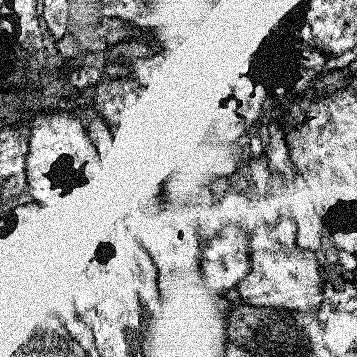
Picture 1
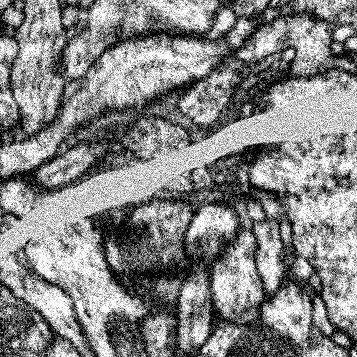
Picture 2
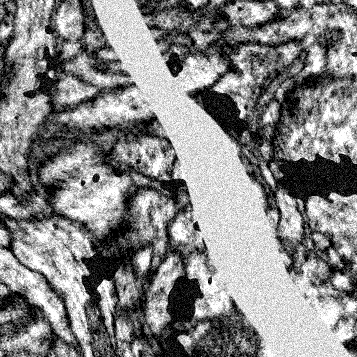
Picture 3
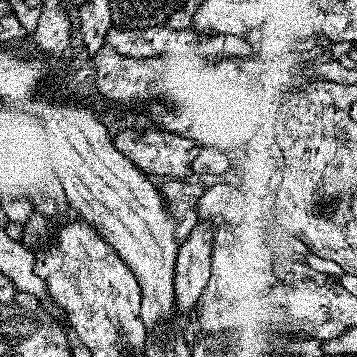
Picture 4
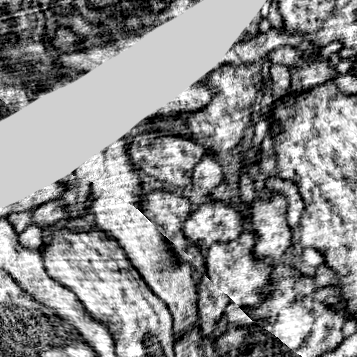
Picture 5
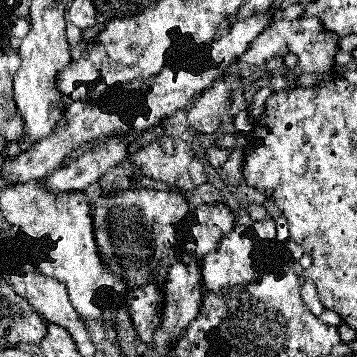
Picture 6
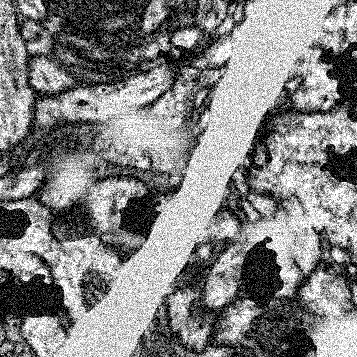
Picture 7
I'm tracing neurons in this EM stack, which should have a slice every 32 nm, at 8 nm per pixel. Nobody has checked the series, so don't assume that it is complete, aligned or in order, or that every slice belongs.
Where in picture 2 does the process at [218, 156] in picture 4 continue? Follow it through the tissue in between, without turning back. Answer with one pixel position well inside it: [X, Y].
[203, 180]

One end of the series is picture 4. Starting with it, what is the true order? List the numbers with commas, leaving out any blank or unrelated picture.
4, 1, 5, 3, 7, 2, 6

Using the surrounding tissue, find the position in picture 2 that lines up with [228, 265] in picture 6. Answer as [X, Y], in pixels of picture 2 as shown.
[234, 280]

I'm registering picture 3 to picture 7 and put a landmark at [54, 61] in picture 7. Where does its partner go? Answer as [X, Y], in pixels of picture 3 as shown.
[82, 75]

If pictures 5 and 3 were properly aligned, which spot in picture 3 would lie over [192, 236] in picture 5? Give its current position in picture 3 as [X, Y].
[178, 236]

